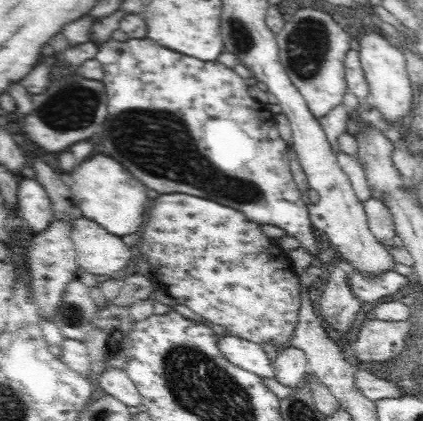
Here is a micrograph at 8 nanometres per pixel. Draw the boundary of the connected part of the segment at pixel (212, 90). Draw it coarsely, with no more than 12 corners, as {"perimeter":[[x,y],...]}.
{"perimeter":[[96,55],[101,154],[317,256],[276,114],[217,60]]}

